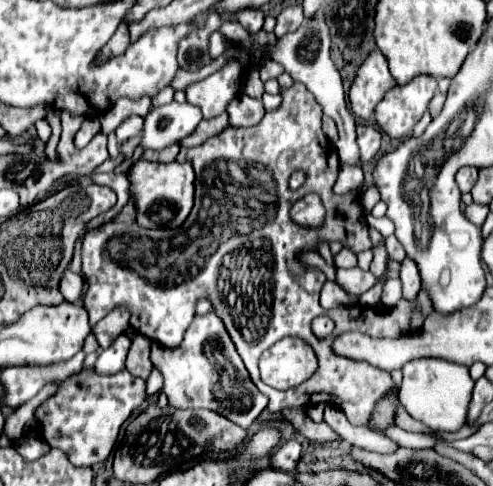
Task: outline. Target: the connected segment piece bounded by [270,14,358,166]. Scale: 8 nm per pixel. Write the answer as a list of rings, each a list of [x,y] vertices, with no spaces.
[[[316,14],[314,18],[306,18],[302,26],[296,32],[290,32],[282,36],[276,46],[270,50],[272,60],[284,66],[284,70],[296,80],[302,82],[320,102],[324,108],[324,114],[330,116],[340,132],[340,138],[336,142],[336,152],[342,164],[352,164],[358,166],[358,146],[356,146],[356,120],[350,114],[346,106],[346,96],[342,88],[342,78],[336,66],[330,60],[330,30],[326,24],[326,18],[322,14]]]

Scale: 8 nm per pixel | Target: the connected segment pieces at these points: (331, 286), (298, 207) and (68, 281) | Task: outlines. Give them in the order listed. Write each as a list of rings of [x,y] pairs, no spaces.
[[[326,280],[324,288],[320,292],[320,304],[322,304],[322,308],[332,310],[332,308],[340,308],[340,306],[350,306],[352,298],[336,282]]]
[[[306,194],[292,206],[292,218],[304,226],[322,226],[324,206],[318,194]]]
[[[66,270],[60,278],[60,292],[68,302],[78,302],[82,294],[82,278],[72,270]]]

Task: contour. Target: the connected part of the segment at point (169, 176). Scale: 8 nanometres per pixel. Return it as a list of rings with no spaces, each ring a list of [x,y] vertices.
[[[138,160],[130,170],[130,194],[136,198],[138,224],[144,228],[176,228],[194,206],[194,170],[190,162],[148,162]]]

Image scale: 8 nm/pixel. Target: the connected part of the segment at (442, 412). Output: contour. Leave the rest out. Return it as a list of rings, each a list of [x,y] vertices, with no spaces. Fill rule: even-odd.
[[[418,358],[404,366],[400,402],[414,420],[424,422],[428,428],[440,432],[456,432],[466,422],[472,388],[474,380],[470,378],[466,366],[446,362],[442,358]]]

